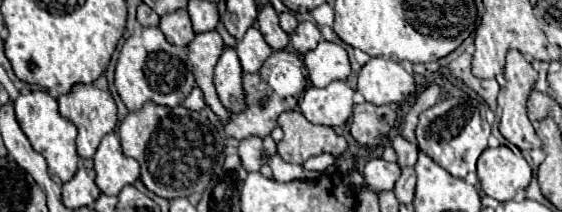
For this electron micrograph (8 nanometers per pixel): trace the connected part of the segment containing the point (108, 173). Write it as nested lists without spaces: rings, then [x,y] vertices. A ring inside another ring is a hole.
[[[109,132],[101,140],[93,162],[97,174],[95,184],[107,196],[117,196],[125,184],[133,184],[139,178],[139,162],[123,156],[117,132]]]

